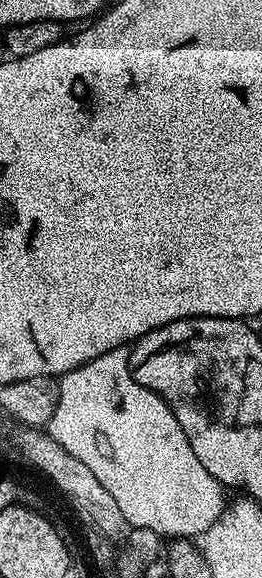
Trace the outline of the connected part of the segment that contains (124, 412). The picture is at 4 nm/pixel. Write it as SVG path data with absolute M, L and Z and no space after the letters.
M125 348L112 349L61 374L56 411L48 432L68 455L76 455L76 459L100 479L108 495L116 499L116 507L120 507L120 515L124 515L127 526L151 529L166 539L194 539L216 523L228 504L228 497L222 494L224 486L204 471L204 463L196 459L188 435L184 435L180 423L176 423L176 415L172 415L166 400L140 384L130 373L130 355Z

